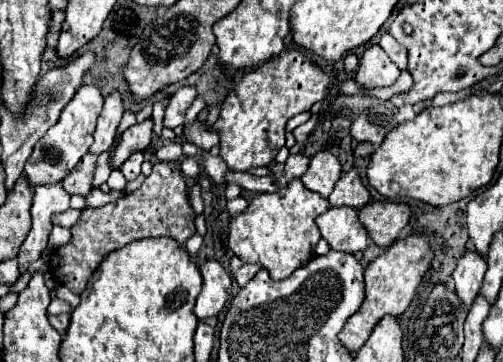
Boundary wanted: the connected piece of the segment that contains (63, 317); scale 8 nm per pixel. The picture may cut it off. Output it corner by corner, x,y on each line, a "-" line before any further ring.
59,314
59,316
49,316
49,322
59,334
65,334
67,326
69,326
69,318
71,318
69,314

